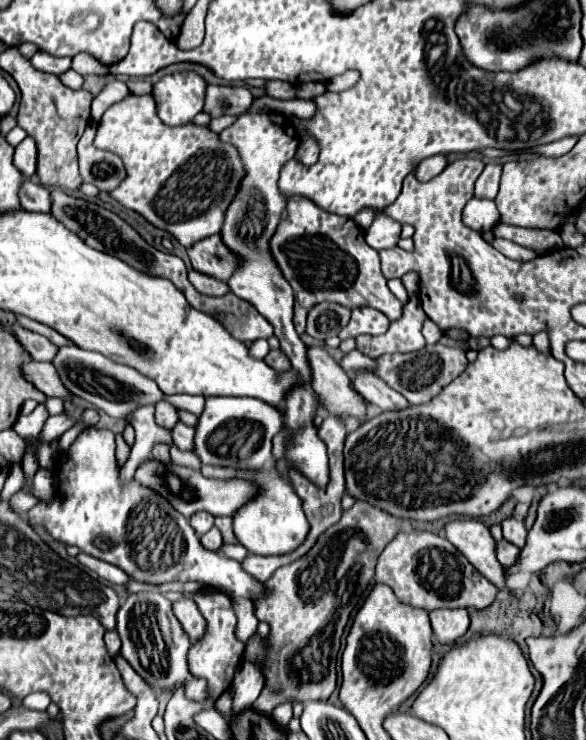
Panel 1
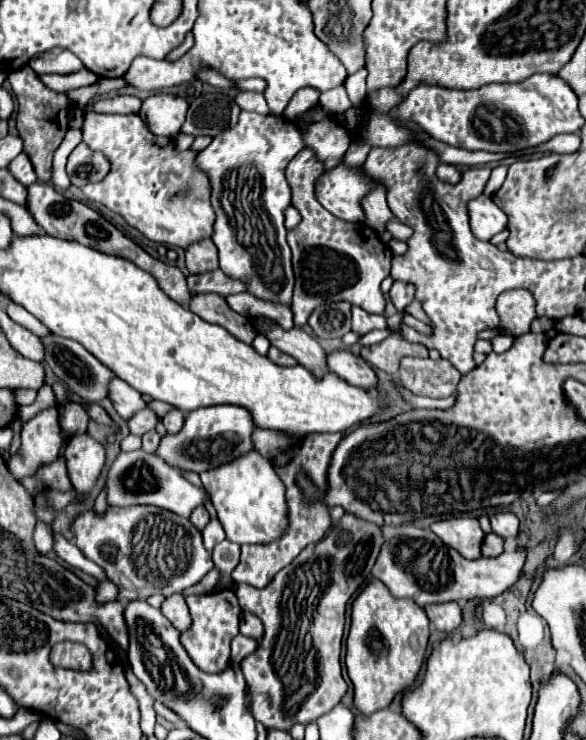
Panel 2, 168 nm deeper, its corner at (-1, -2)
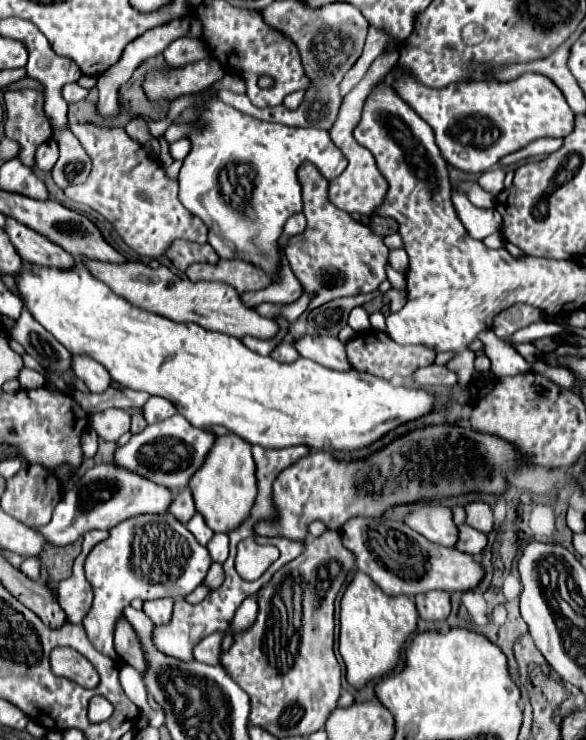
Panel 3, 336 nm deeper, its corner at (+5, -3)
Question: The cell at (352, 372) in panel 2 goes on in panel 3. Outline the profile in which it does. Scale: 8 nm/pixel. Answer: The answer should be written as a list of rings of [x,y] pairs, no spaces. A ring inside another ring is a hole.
[[[305,335],[295,341],[295,349],[301,357],[307,357],[323,367],[335,371],[351,371],[351,363],[345,353],[345,345],[337,337],[311,337]]]

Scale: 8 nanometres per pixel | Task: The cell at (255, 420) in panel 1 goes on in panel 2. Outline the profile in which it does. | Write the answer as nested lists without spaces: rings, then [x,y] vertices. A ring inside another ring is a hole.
[[[209,406],[185,414],[185,424],[179,434],[165,434],[155,456],[181,472],[205,472],[235,460],[253,448],[251,432],[255,424],[251,414],[241,406]]]

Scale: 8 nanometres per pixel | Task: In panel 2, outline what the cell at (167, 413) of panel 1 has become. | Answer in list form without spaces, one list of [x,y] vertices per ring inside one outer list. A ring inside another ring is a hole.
[[[143,408],[143,410],[139,410],[139,414],[135,414],[135,418],[127,420],[129,432],[137,434],[137,436],[143,436],[145,432],[153,430],[155,424],[157,424],[157,416],[151,408]]]

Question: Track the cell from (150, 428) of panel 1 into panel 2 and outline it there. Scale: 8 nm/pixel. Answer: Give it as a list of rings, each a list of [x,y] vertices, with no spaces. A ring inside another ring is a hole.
[[[113,378],[111,386],[109,386],[109,400],[113,402],[115,410],[119,412],[119,416],[125,420],[129,416],[133,416],[137,410],[143,410],[147,404],[141,398],[141,394],[137,390],[133,390],[131,386],[127,386],[127,382]]]

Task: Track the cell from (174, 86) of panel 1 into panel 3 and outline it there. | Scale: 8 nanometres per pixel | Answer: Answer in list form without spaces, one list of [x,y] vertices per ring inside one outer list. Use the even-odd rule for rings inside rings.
[[[137,115],[137,117],[133,117],[129,123],[127,123],[127,133],[129,133],[129,137],[131,139],[135,139],[135,141],[139,141],[141,145],[145,145],[147,141],[151,141],[153,139],[153,135],[149,133],[149,125],[147,125],[147,119],[143,119],[141,115]]]

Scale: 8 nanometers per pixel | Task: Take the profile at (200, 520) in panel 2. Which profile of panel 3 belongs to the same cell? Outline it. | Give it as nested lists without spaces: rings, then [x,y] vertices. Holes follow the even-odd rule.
[[[183,489],[183,491],[177,493],[177,499],[173,499],[171,513],[173,513],[183,525],[189,523],[189,519],[191,519],[193,513],[195,513],[195,501],[193,501],[189,489]]]

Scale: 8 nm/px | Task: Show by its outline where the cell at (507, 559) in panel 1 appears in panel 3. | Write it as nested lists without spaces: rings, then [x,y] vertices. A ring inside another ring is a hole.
[[[461,525],[459,531],[461,531],[461,541],[457,541],[457,549],[463,553],[471,553],[471,555],[483,555],[487,547],[485,533],[471,529],[469,525]]]

